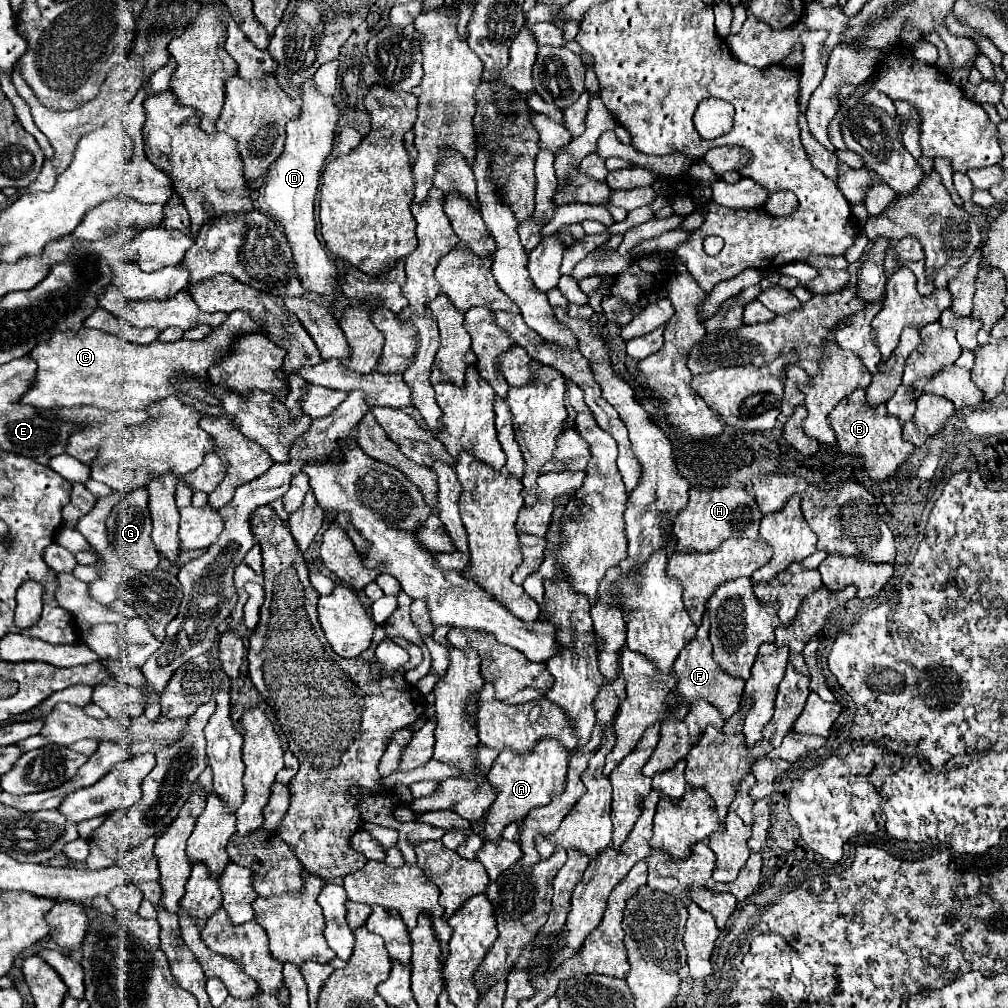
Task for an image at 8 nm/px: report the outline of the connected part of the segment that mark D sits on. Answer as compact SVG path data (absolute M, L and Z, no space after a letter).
M313 80L303 82L301 86L301 114L297 120L287 124L287 138L285 138L285 150L269 166L265 174L265 184L259 188L259 208L269 214L273 220L277 220L283 226L285 240L289 242L293 250L293 262L297 266L297 278L301 278L301 284L307 286L307 290L321 298L323 306L329 306L335 302L335 286L337 286L337 266L327 256L325 248L315 236L315 194L319 186L319 176L325 166L327 156L333 150L333 138L335 128L339 122L341 110L335 106L331 96L319 94Z

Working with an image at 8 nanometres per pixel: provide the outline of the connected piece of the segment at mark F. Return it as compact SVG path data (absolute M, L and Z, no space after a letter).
M703 616L703 624L697 628L693 640L689 642L689 646L685 646L685 650L681 650L679 658L673 664L673 670L679 676L679 682L675 686L675 690L667 696L665 706L669 708L671 714L675 714L677 718L685 718L685 714L691 708L691 702L695 698L705 698L707 702L711 702L713 706L717 706L721 710L721 714L727 718L731 718L741 702L743 696L743 686L741 686L741 678L733 678L729 674L725 674L725 670L721 670L721 666L715 662L713 658L713 646L709 642L709 616Z

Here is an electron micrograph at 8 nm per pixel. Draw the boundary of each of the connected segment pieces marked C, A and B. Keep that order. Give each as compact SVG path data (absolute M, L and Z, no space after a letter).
M231 312L225 324L213 328L201 340L177 340L177 342L151 342L135 344L115 334L81 328L79 332L55 332L49 342L43 342L31 350L31 358L37 360L35 386L21 398L23 404L39 408L65 408L65 406L97 406L105 410L145 410L153 402L178 393L173 378L181 375L181 390L209 405L219 401L205 389L209 380L209 366L229 350L233 334L267 334L263 324L249 312Z
M543 738L541 742L537 742L531 754L519 756L519 754L513 754L513 750L503 750L495 760L491 772L487 774L487 780L497 790L497 800L491 804L491 808L485 814L483 838L497 842L509 822L523 820L529 810L549 804L551 794L561 792L561 786L565 784L567 764L569 764L569 752L555 738Z
M857 388L853 394L845 396L829 414L829 422L835 430L839 448L847 454L857 454L863 460L863 468L869 472L873 480L891 478L897 468L913 454L915 446L901 438L901 422L899 418L891 418L887 414L887 406L881 404L871 408L865 402L865 390Z

